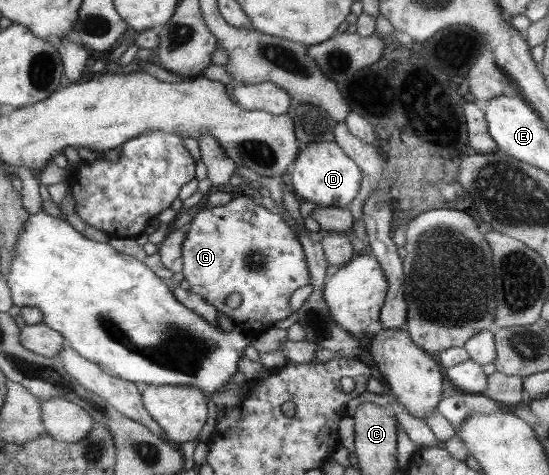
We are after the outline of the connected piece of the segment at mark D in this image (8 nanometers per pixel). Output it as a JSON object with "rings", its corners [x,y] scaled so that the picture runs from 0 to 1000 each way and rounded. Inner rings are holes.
{"rings":[[[583,297],[556,305],[536,337],[532,396],[548,423],[565,423],[583,438],[630,438],[652,411],[663,373],[648,343],[605,297]]]}

